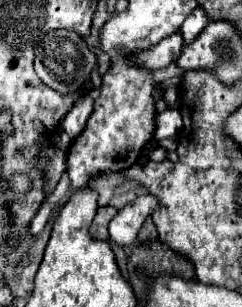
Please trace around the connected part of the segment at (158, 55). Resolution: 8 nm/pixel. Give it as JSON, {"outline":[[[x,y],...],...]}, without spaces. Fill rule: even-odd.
{"outline":[[[179,30],[171,36],[167,36],[165,40],[161,40],[149,52],[141,52],[135,60],[145,68],[155,68],[155,70],[165,68],[165,66],[169,66],[171,62],[177,60],[177,56],[181,54],[181,48],[183,48],[183,34]]]}

